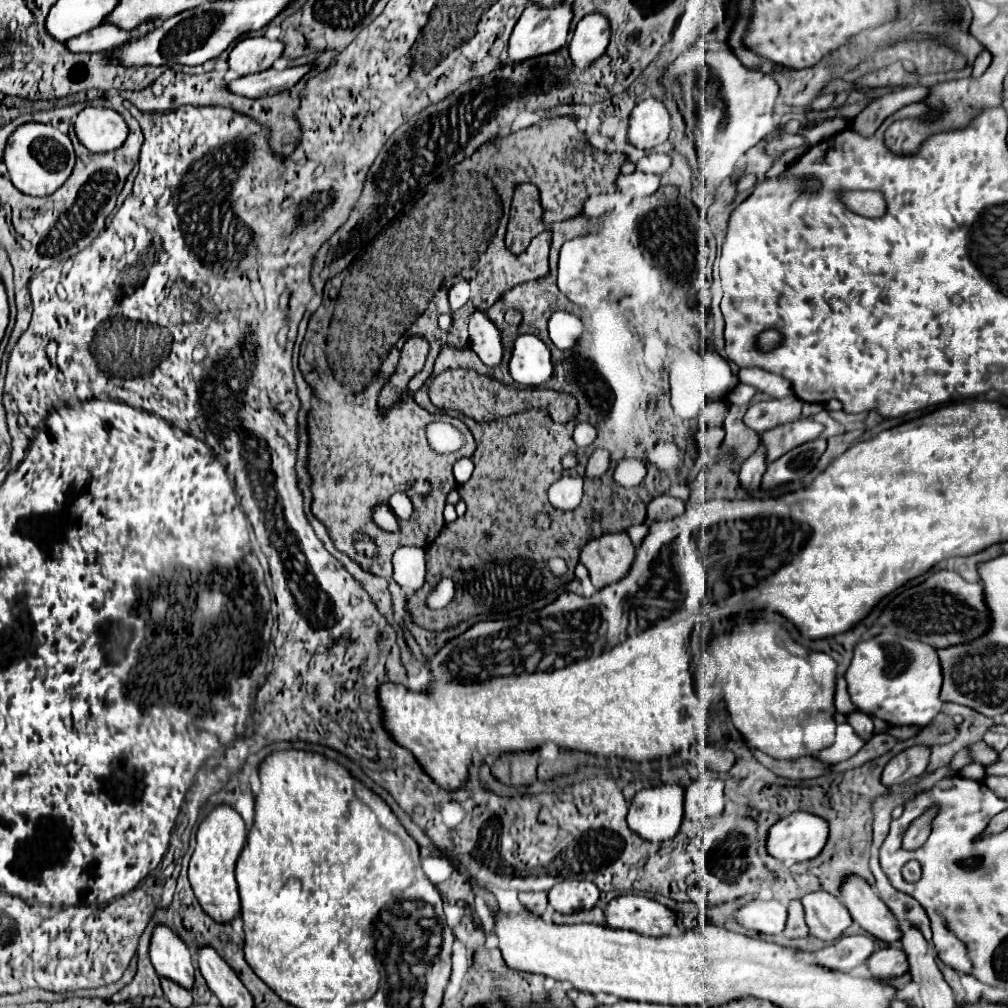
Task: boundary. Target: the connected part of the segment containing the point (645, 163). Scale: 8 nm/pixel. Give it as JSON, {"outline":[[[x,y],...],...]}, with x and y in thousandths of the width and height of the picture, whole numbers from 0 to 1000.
{"outline":[[[645,152],[641,156],[637,156],[631,162],[631,170],[639,170],[639,172],[657,172],[661,168],[655,166],[665,166],[665,156],[663,154],[653,154],[653,152]]]}

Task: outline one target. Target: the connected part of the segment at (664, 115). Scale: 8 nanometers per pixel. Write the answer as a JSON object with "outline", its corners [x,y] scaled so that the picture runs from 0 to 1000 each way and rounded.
{"outline":[[[651,98],[635,100],[623,116],[623,140],[631,148],[647,148],[663,138],[667,120],[659,104]]]}

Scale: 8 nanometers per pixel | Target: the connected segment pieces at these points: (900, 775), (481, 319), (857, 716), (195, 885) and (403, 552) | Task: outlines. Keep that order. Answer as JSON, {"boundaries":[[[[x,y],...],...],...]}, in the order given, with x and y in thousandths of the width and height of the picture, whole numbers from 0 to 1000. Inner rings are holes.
{"boundaries":[[[[923,739],[903,741],[881,755],[875,767],[875,777],[883,781],[885,777],[901,777],[911,773],[923,755]]],[[[478,309],[466,311],[464,328],[466,336],[468,336],[468,346],[474,350],[474,354],[484,364],[492,364],[498,356],[496,328],[482,316],[482,313]]],[[[853,705],[841,707],[841,717],[843,717],[845,723],[847,723],[853,731],[857,731],[859,735],[865,731],[867,719],[865,719],[865,713],[863,713],[859,707],[853,707]]],[[[228,799],[212,801],[196,818],[194,824],[194,842],[188,852],[187,870],[190,882],[200,898],[200,902],[214,914],[230,914],[238,906],[238,892],[236,892],[236,878],[232,872],[232,858],[234,852],[244,836],[244,818],[236,805]]],[[[397,543],[391,553],[391,576],[405,588],[413,588],[421,580],[421,545],[417,543]]]]}

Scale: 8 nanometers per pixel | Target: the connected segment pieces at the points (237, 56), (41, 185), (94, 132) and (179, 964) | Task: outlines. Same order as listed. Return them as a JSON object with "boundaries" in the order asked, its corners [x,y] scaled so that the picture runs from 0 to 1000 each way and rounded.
{"boundaries":[[[[244,37],[228,51],[226,64],[236,74],[258,72],[270,66],[270,63],[280,55],[280,49],[282,45],[278,41],[268,41],[264,37]]],[[[24,122],[10,136],[4,150],[4,162],[10,172],[12,184],[26,193],[46,195],[52,193],[67,178],[73,166],[73,148],[65,132],[50,122]]],[[[85,106],[77,112],[73,130],[89,152],[105,152],[123,144],[127,126],[123,118],[105,106]]],[[[155,918],[149,932],[149,953],[159,969],[167,969],[185,981],[192,975],[192,957],[187,938],[165,918]]]]}

